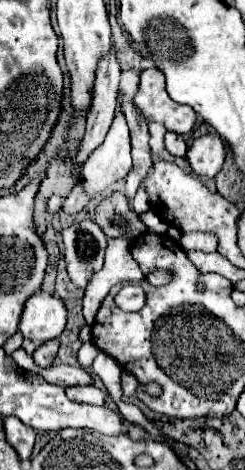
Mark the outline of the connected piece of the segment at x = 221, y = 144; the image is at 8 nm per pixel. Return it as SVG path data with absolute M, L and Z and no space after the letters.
M210 132L192 142L186 158L198 176L214 178L224 164L226 150L228 150L228 142L220 134Z

